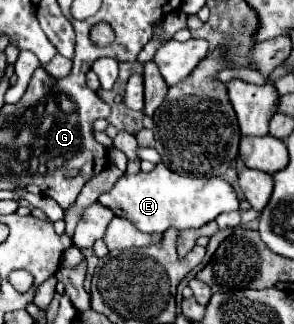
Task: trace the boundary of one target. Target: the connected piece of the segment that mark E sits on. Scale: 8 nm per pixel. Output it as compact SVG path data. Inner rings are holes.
M159 163L151 173L139 171L137 175L123 175L115 187L99 197L99 203L109 207L117 217L129 219L143 233L165 233L169 227L179 231L201 227L213 221L219 213L237 211L239 199L235 189L219 179L205 177L181 177Z

